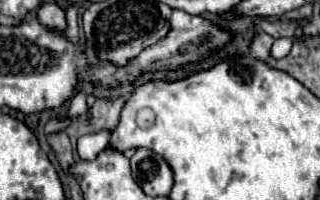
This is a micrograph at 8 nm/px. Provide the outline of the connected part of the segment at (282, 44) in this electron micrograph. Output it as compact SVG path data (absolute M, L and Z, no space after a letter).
M297 28L294 37L280 38L275 40L271 47L271 55L276 59L285 57L290 52L293 43L296 41L296 38L300 35L302 35L302 29Z

